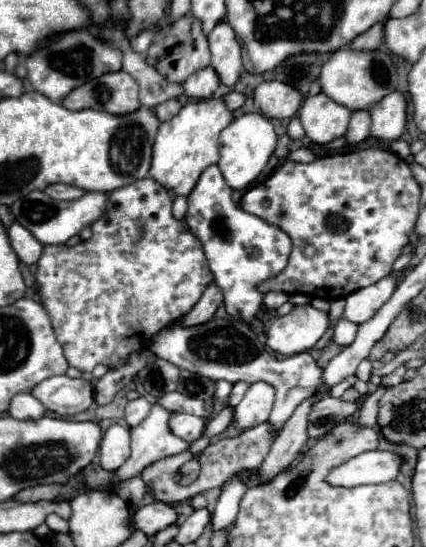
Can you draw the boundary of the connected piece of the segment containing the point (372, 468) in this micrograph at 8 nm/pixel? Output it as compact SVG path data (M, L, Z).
M367 451L361 453L341 467L333 469L327 481L337 487L355 487L355 485L367 485L367 483L389 483L397 479L403 457L395 451Z

